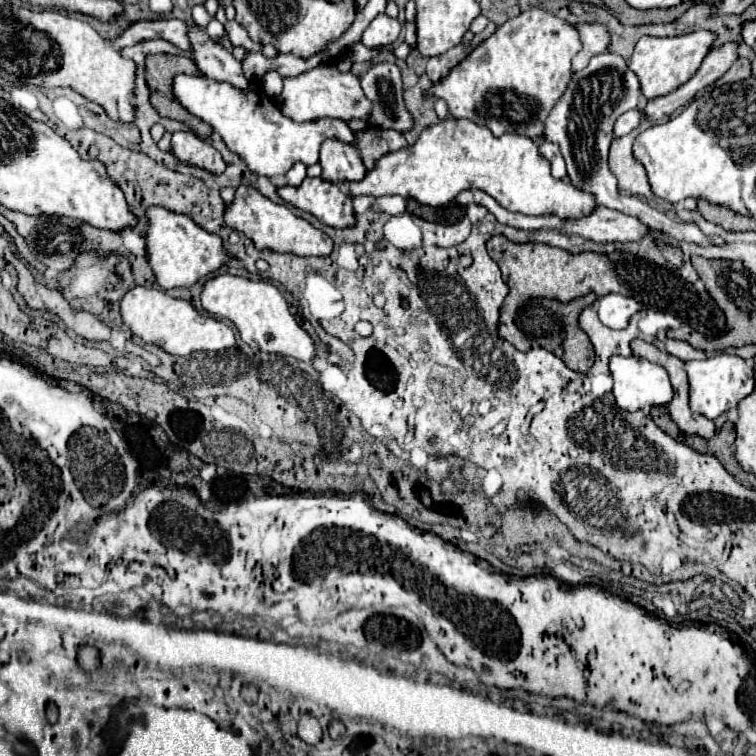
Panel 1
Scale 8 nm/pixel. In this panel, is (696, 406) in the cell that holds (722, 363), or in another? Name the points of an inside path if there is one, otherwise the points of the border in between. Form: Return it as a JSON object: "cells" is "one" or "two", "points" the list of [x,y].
{"cells":"one","points":[[703,384]]}

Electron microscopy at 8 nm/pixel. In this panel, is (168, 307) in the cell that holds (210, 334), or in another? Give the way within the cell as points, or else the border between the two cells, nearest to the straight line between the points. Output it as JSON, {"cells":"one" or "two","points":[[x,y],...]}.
{"cells":"one","points":[[188,329]]}

